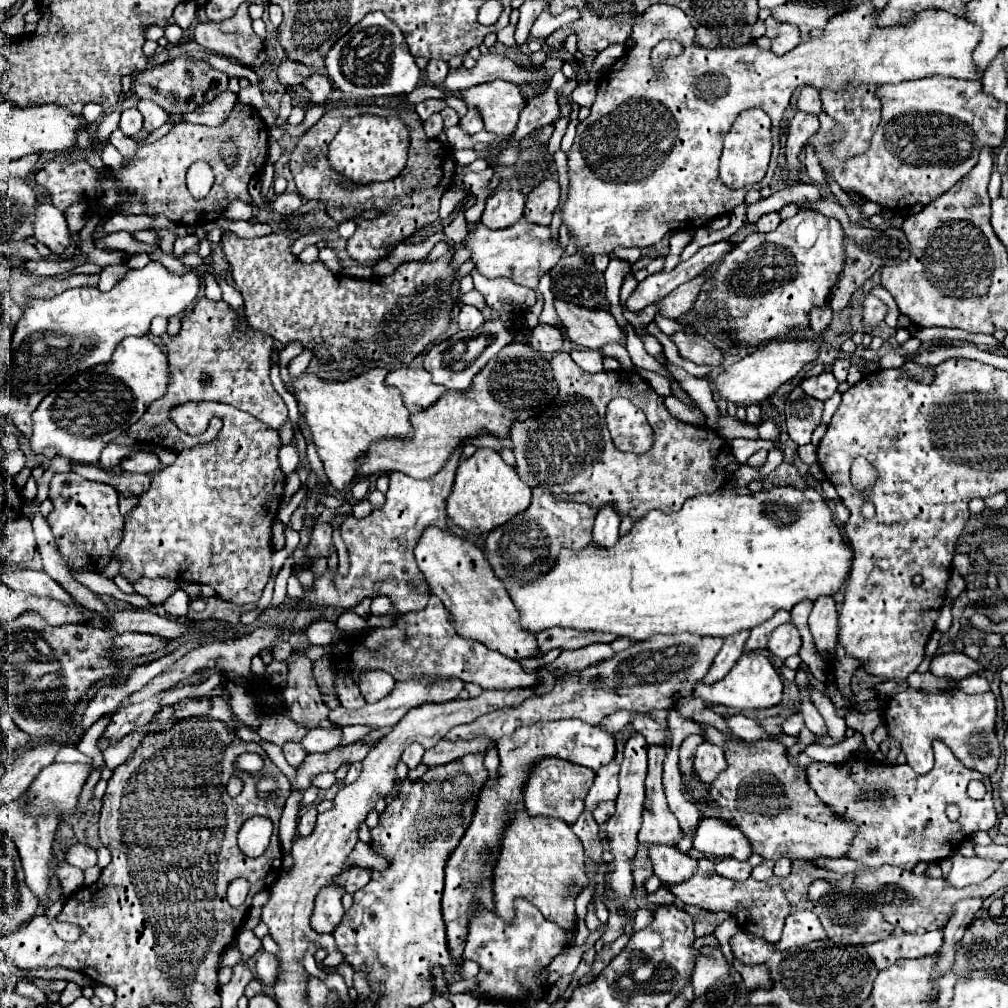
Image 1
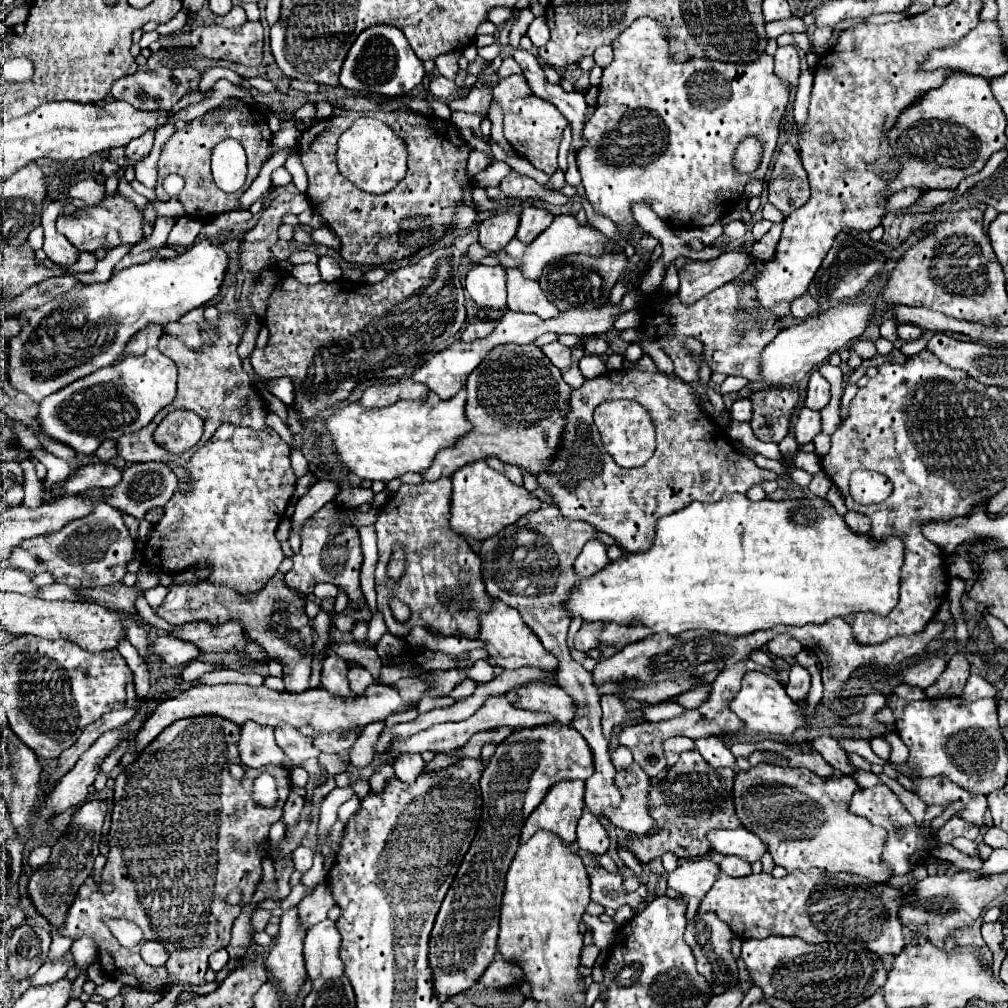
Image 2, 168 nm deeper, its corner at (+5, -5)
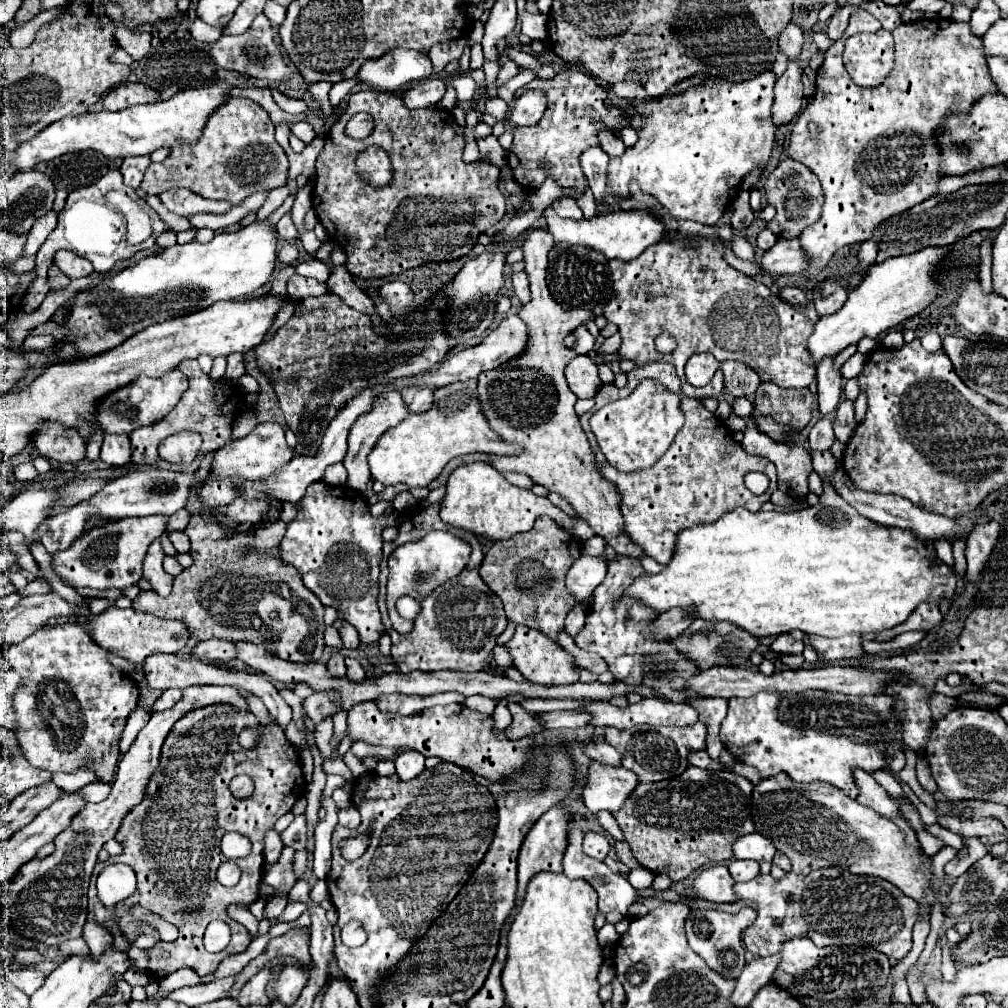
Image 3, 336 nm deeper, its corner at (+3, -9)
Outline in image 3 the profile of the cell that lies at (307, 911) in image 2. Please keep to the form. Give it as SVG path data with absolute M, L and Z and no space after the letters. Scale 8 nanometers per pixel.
M301 926L301 928L293 928L289 930L285 936L281 938L273 938L269 942L269 946L265 948L265 952L261 956L257 956L255 960L251 960L243 972L239 974L237 978L237 984L235 988L231 990L229 996L237 996L241 984L245 984L245 980L249 980L249 976L253 976L253 972L257 972L257 968L263 968L271 958L275 956L291 956L295 958L301 968L307 972L309 970L309 964L311 964L311 954L309 954L309 940L311 940L311 934L309 934L309 926Z

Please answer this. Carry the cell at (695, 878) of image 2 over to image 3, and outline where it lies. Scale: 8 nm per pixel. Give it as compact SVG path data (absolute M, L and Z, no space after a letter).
M717 864L701 870L691 886L697 898L709 902L733 902L733 884L735 882L729 876L727 866Z

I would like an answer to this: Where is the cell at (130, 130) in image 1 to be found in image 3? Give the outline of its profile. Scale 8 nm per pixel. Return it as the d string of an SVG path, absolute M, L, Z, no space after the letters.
M213 84L195 90L185 90L175 94L173 98L161 104L145 104L145 106L129 106L119 112L85 112L79 116L65 116L47 128L39 130L33 138L19 142L15 150L9 152L11 162L17 172L31 170L39 162L49 162L65 154L75 152L99 152L107 158L125 158L137 154L151 154L157 148L171 148L179 140L195 142L201 136L201 128L205 126L207 116L227 100L227 84Z

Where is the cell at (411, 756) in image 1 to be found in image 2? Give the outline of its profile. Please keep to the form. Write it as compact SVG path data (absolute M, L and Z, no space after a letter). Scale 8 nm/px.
M399 754L393 762L395 768L395 776L399 780L403 780L405 784L413 784L417 780L417 776L423 772L425 762L421 758L421 754Z

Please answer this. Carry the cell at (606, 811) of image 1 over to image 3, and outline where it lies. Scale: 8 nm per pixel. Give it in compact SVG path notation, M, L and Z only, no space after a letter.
M589 830L583 836L583 850L591 858L605 860L605 856L609 854L609 840L603 834L597 834L597 832Z

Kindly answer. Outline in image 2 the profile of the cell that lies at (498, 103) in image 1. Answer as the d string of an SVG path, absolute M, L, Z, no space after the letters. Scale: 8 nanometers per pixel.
M509 76L509 78L499 78L493 88L493 98L501 105L503 110L503 133L507 142L513 146L513 150L527 158L537 170L543 170L545 174L555 174L557 172L557 150L559 142L563 138L563 130L567 128L565 116L553 106L547 104L547 100L537 98L525 76Z

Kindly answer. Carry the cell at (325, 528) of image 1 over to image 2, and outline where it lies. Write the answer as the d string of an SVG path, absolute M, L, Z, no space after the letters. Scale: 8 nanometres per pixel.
M327 503L321 510L315 512L307 524L301 528L301 550L293 556L293 568L285 574L285 582L289 588L295 588L297 592L313 594L315 584L319 582L331 582L335 584L341 592L347 594L351 608L361 608L365 604L365 596L359 588L359 570L363 564L363 552L361 552L361 542L359 542L359 532L355 526L345 524L339 528L339 532L331 532L329 528L345 517L345 510L336 507L333 503Z

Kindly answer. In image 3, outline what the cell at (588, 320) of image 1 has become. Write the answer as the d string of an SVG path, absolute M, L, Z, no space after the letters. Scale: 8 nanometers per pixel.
M515 272L513 274L513 292L517 294L517 298L521 300L521 304L527 304L531 300L531 292L529 292L529 282L525 272Z

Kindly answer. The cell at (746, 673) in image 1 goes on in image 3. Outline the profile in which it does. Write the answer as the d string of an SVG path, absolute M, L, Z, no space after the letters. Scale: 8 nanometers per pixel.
M807 690L805 694L793 694L793 692L759 692L759 694L751 696L751 698L730 698L728 700L728 712L725 720L723 720L721 724L719 736L727 752L731 752L735 758L739 758L741 762L745 762L745 764L748 764L749 766L755 766L763 778L765 778L765 776L775 776L775 774L779 774L779 772L787 772L787 774L789 774L789 776L791 776L795 782L809 782L809 780L821 780L821 782L829 782L829 784L833 784L833 786L841 788L841 790L847 794L847 796L851 796L851 798L857 798L857 786L855 786L855 782L853 782L851 770L853 770L853 768L863 768L865 772L873 772L873 770L885 770L885 768L887 768L887 756L889 756L891 752L895 752L895 750L901 750L901 748L897 748L897 746L901 744L901 734L899 734L897 720L891 716L891 708L893 708L893 698L891 698L891 696L887 696L887 694L883 694L883 696L845 696L845 694L833 694L833 692L823 692L823 690Z

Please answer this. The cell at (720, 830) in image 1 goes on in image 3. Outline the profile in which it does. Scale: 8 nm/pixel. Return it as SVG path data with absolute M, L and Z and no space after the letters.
M753 832L747 836L741 836L733 842L733 854L741 860L755 860L755 862L771 862L775 854L775 846L769 838Z

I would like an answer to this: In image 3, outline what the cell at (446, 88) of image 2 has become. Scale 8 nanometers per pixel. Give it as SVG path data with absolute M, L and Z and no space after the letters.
M435 78L435 80L423 80L421 84L413 84L403 100L405 100L405 106L409 108L429 108L433 104L437 104L445 94L445 84L443 80Z

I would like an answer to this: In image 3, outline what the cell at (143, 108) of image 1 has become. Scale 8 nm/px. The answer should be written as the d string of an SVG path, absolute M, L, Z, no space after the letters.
M127 156L127 158L123 158L123 164L119 170L123 174L125 184L131 188L137 188L141 184L141 178L143 178L145 170L149 168L149 164L151 164L149 156Z

